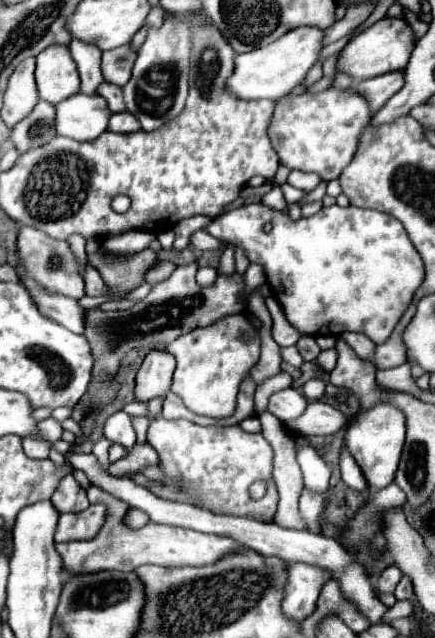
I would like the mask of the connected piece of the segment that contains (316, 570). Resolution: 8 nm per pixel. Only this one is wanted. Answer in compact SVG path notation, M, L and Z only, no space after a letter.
M294 563L290 567L288 585L284 591L282 609L296 621L302 621L306 615L314 611L316 599L324 583L328 583L334 575L322 567L310 563Z

